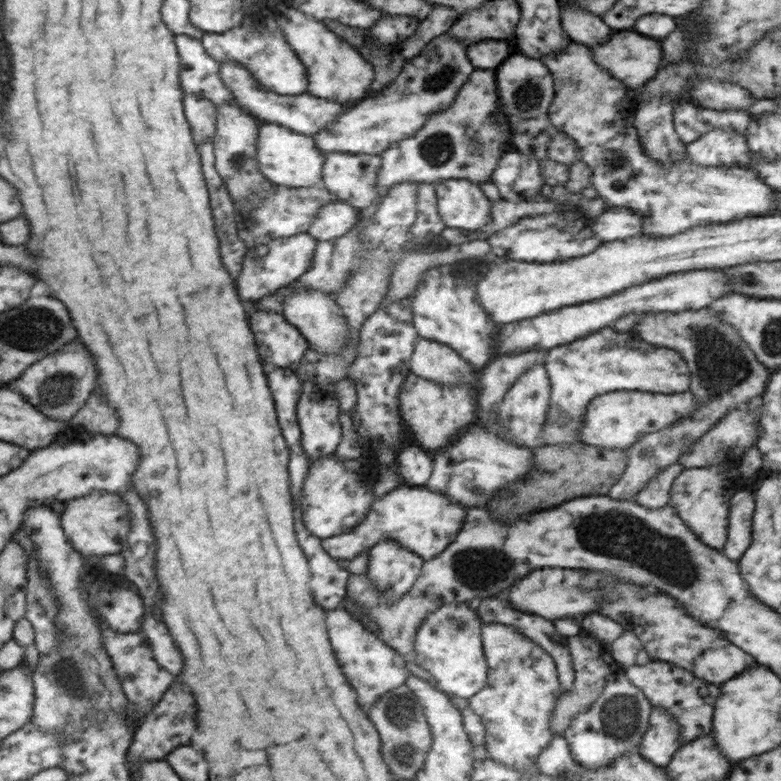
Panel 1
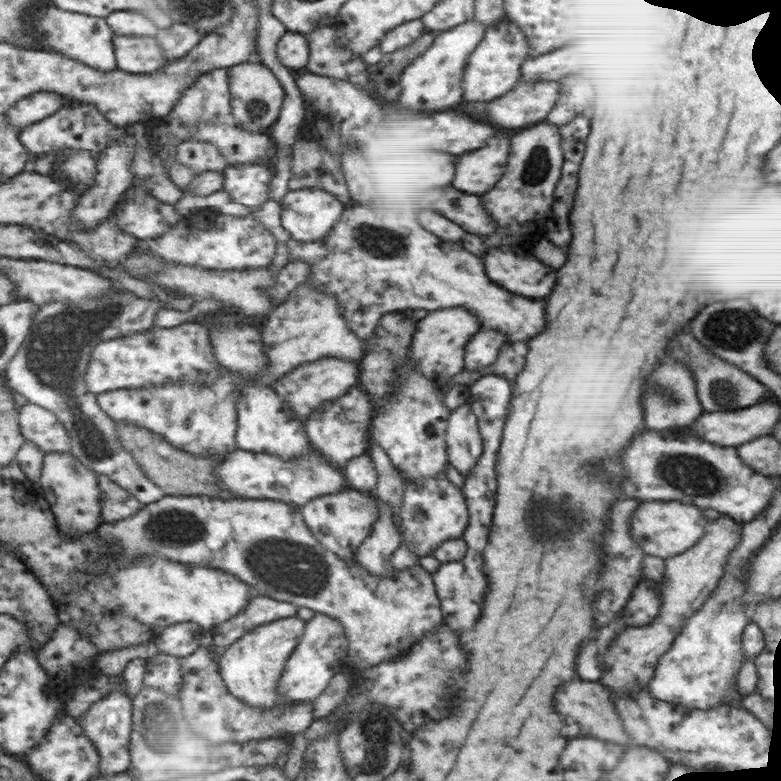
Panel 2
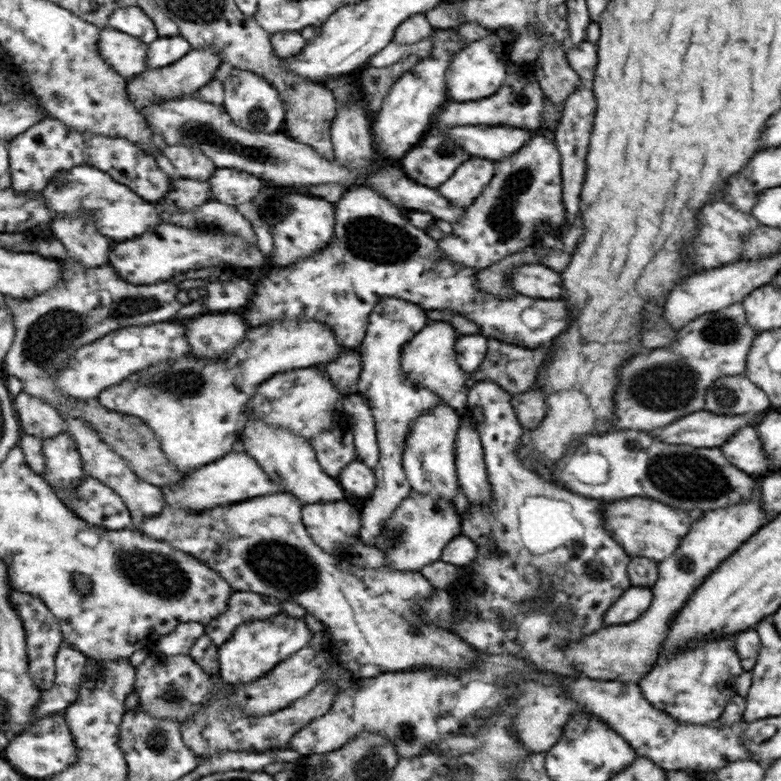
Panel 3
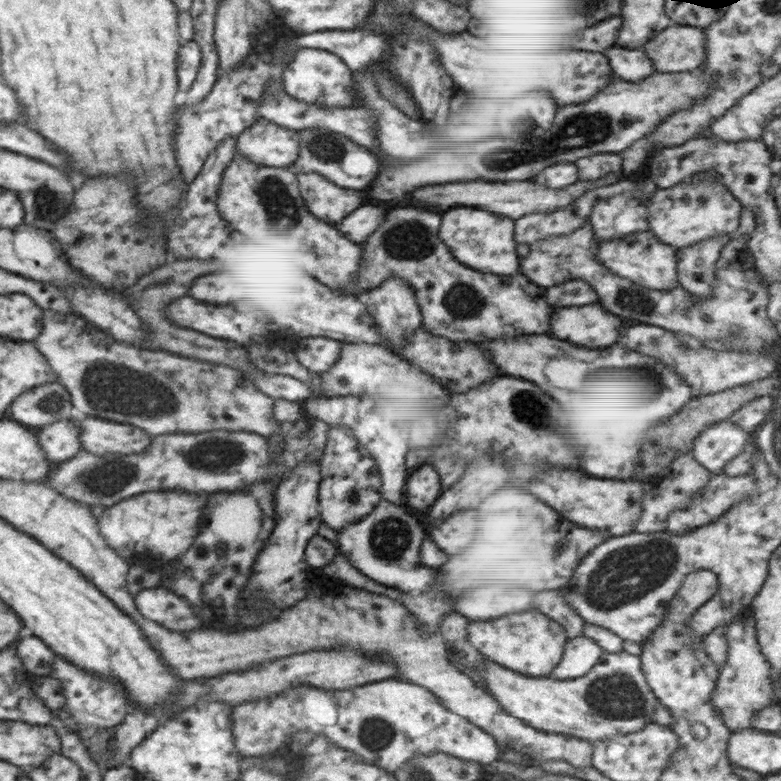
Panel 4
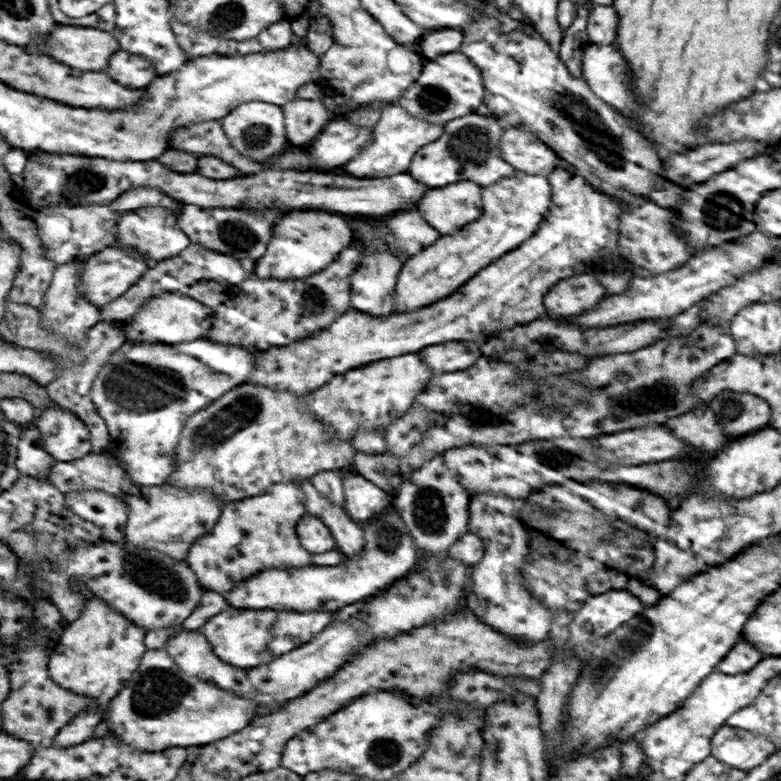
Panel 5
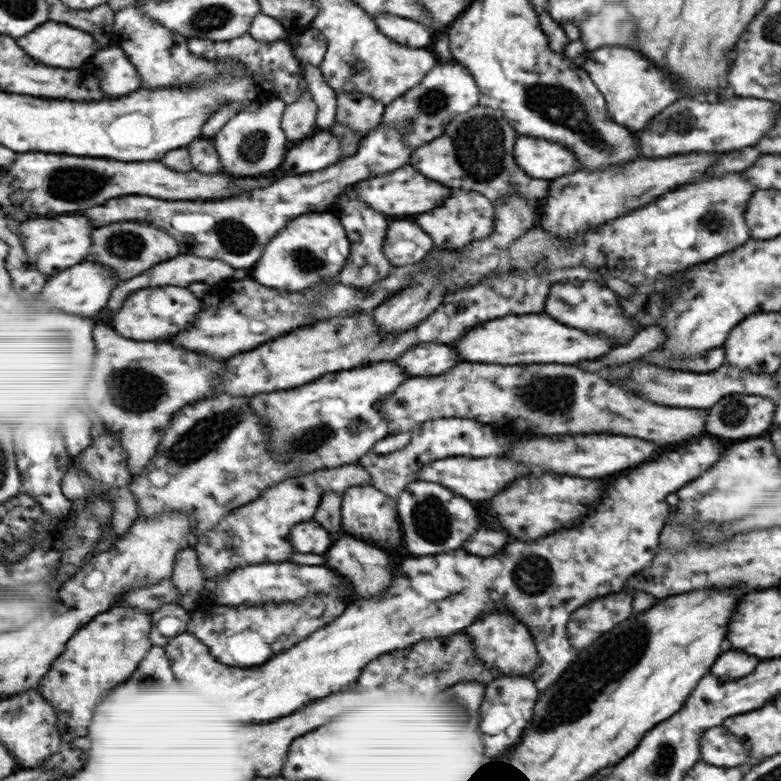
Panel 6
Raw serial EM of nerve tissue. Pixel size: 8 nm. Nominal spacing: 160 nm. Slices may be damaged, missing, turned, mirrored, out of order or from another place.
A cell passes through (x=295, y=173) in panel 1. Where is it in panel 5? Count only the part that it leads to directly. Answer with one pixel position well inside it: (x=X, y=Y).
(x=448, y=210)

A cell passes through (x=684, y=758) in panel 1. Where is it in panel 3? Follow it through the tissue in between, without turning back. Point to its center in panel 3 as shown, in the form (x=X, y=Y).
(x=49, y=747)

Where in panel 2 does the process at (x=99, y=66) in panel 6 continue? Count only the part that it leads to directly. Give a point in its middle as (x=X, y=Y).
(x=178, y=42)

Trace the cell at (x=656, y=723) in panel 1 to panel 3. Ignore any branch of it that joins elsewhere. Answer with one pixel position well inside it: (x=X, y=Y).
(x=96, y=719)

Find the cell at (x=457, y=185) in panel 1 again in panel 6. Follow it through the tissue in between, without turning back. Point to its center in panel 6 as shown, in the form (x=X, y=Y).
(x=313, y=247)

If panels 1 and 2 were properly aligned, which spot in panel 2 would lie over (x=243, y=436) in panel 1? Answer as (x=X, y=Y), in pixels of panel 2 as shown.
(x=537, y=436)

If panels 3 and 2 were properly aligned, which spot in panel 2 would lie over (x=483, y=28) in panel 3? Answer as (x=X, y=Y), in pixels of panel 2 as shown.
(x=483, y=28)

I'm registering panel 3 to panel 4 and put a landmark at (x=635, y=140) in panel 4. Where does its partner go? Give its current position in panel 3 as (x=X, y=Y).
(x=145, y=140)

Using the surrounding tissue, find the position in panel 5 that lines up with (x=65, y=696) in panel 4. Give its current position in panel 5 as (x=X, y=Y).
(x=715, y=696)

